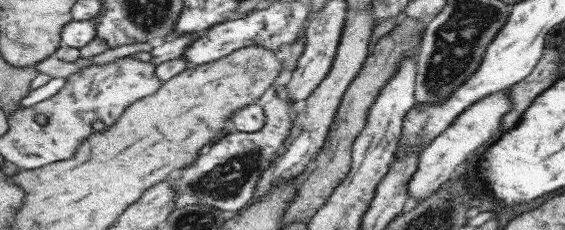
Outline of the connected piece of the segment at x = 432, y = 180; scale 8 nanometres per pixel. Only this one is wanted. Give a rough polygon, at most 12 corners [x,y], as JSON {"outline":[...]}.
{"outline":[[512,87],[476,101],[422,151],[410,205],[501,134]]}

